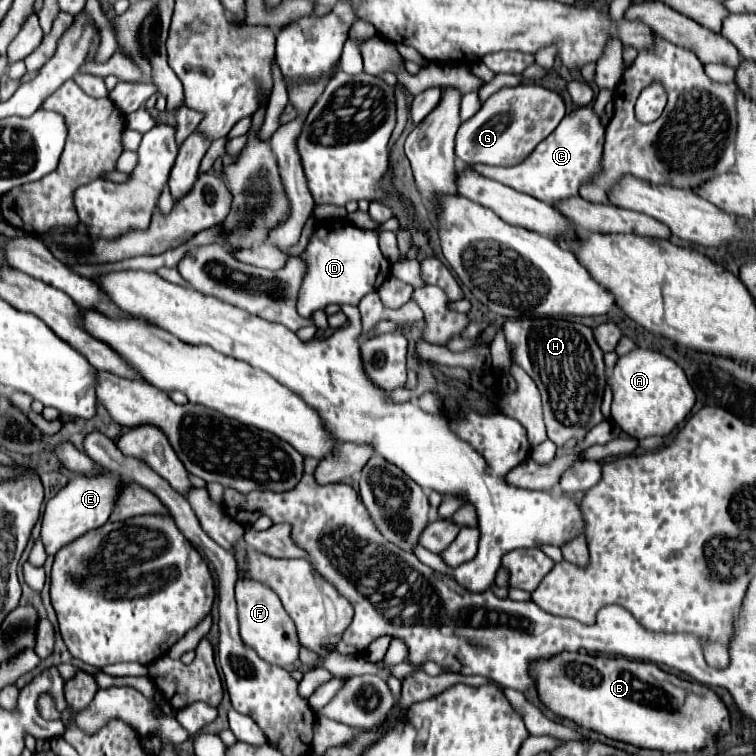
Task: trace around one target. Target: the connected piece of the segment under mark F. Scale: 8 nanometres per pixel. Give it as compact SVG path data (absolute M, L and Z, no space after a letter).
M241 578L235 588L235 600L239 610L239 630L245 644L249 644L267 664L279 668L291 668L299 658L299 640L291 616L285 612L279 596L265 584L257 580Z

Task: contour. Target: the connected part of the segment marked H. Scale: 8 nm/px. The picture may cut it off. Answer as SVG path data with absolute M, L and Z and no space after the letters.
M509 318L503 324L507 346L513 354L513 360L535 380L541 398L543 398L543 418L547 426L547 436L557 446L567 444L567 440L577 438L583 440L585 432L599 424L603 420L601 414L601 396L605 390L605 362L603 362L603 350L599 348L593 330L585 324L569 322L563 318L523 318L513 320Z

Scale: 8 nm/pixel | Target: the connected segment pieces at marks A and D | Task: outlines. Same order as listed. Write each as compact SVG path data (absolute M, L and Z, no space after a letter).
M637 348L629 356L621 356L615 364L613 376L613 422L629 436L641 440L649 436L671 434L691 412L695 404L695 392L683 372L683 368L661 352Z
M333 220L315 228L307 250L301 254L309 260L309 272L301 286L301 300L297 302L297 312L303 318L311 318L313 312L329 304L357 306L365 294L375 292L391 276L391 262L381 254L377 236L379 230L369 232L347 224L347 220Z

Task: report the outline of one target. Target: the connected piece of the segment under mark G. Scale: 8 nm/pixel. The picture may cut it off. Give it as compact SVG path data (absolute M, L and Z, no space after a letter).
M537 84L501 88L481 106L481 110L473 118L459 126L455 136L455 154L461 162L467 164L521 164L521 160L525 160L533 152L533 148L557 128L563 116L565 104L557 92L551 92Z

